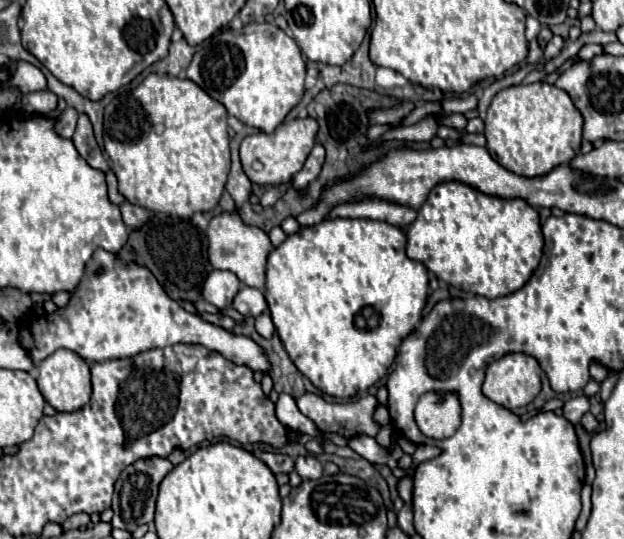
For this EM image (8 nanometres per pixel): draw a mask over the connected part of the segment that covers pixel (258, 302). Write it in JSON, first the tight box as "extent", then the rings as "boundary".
{"extent":[232,287,268,317],"boundary":[[[242,287],[238,291],[238,295],[234,297],[234,303],[232,307],[236,311],[240,311],[244,317],[258,317],[262,315],[264,311],[268,311],[268,303],[264,299],[264,293],[260,289],[254,289],[254,287]]]}

